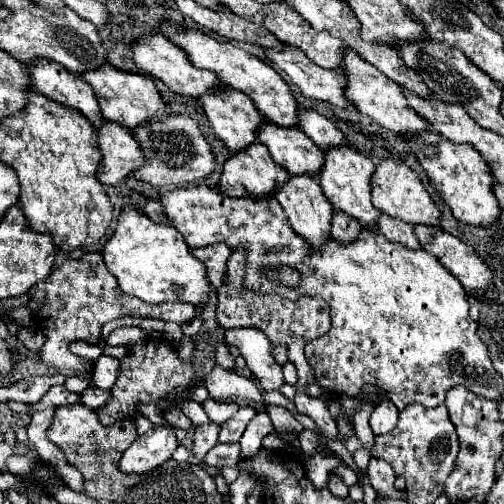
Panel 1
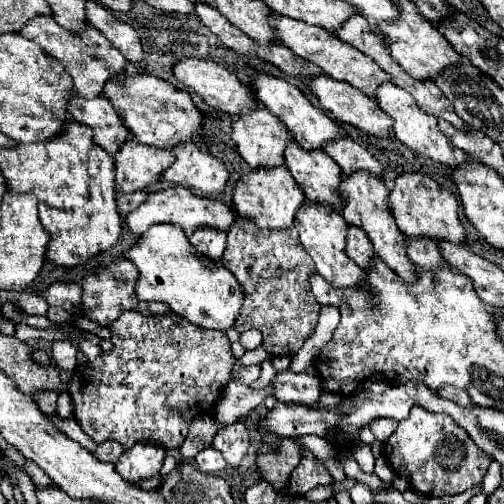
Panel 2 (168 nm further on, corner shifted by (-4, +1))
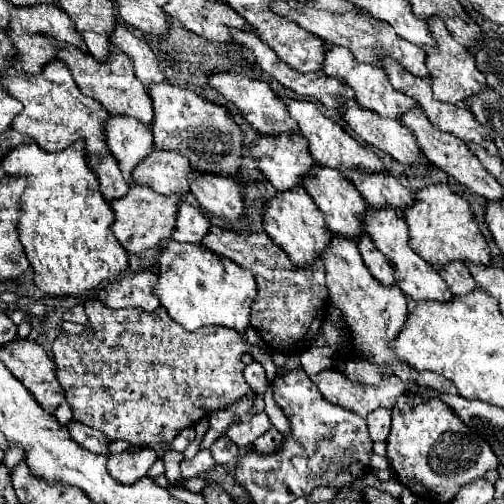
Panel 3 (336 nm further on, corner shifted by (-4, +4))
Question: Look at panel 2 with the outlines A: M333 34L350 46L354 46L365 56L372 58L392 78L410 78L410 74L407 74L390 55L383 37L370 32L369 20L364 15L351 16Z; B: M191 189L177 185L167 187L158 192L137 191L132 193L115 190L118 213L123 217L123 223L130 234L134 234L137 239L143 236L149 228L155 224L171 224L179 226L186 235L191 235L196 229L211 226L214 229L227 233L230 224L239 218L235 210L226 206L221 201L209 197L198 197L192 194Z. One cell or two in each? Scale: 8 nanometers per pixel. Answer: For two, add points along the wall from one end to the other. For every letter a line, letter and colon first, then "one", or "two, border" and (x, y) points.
A: one
B: two, border (147, 192), (145, 199), (139, 205), (121, 215)

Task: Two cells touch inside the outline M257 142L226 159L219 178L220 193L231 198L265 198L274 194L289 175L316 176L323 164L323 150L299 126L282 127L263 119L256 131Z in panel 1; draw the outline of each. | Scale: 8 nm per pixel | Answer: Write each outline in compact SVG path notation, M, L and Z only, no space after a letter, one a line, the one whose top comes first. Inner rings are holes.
M263 119L256 131L257 142L263 143L278 166L284 167L289 175L309 174L316 176L323 164L323 150L320 150L314 141L307 137L299 126L282 127Z
M255 142L226 159L219 178L220 193L231 198L265 198L274 194L289 178L289 173L274 162L268 148L263 143Z

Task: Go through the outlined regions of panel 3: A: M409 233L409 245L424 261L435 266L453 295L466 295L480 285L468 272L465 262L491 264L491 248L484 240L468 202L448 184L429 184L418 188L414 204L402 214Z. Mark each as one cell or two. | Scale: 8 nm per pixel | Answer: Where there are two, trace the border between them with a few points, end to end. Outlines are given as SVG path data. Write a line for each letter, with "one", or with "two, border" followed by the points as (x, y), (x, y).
A: two, border (464, 262), (454, 259), (446, 264), (435, 266)

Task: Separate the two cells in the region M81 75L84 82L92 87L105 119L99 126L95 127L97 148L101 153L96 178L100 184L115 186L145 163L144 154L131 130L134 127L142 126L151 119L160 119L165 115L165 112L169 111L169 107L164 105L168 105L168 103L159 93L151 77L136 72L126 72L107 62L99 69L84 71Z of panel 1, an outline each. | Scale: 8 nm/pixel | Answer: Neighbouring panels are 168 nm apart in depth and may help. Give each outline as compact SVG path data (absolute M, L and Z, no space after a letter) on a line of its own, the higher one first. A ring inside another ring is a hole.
M105 62L99 69L81 73L84 82L90 85L96 95L98 104L105 120L120 123L122 127L133 130L151 119L160 119L169 111L167 101L163 99L151 77L136 72L126 72Z
M104 120L95 130L101 153L96 171L100 184L115 186L145 163L140 145L127 127Z

